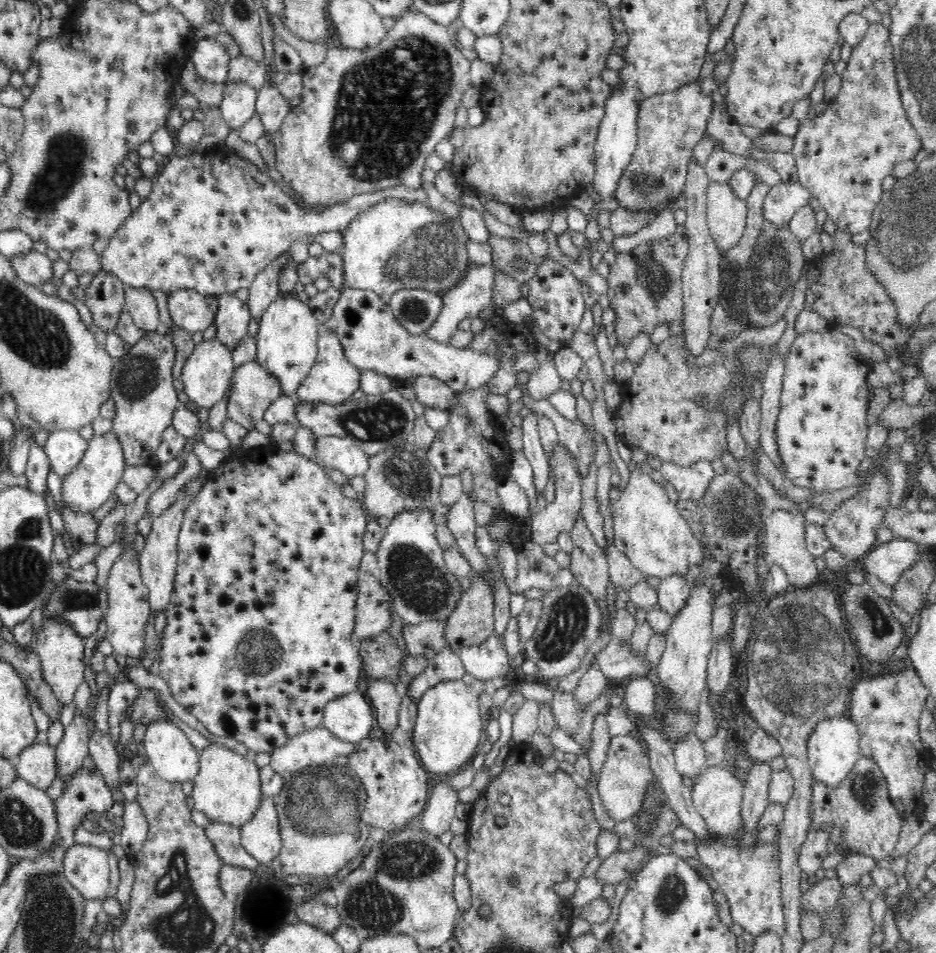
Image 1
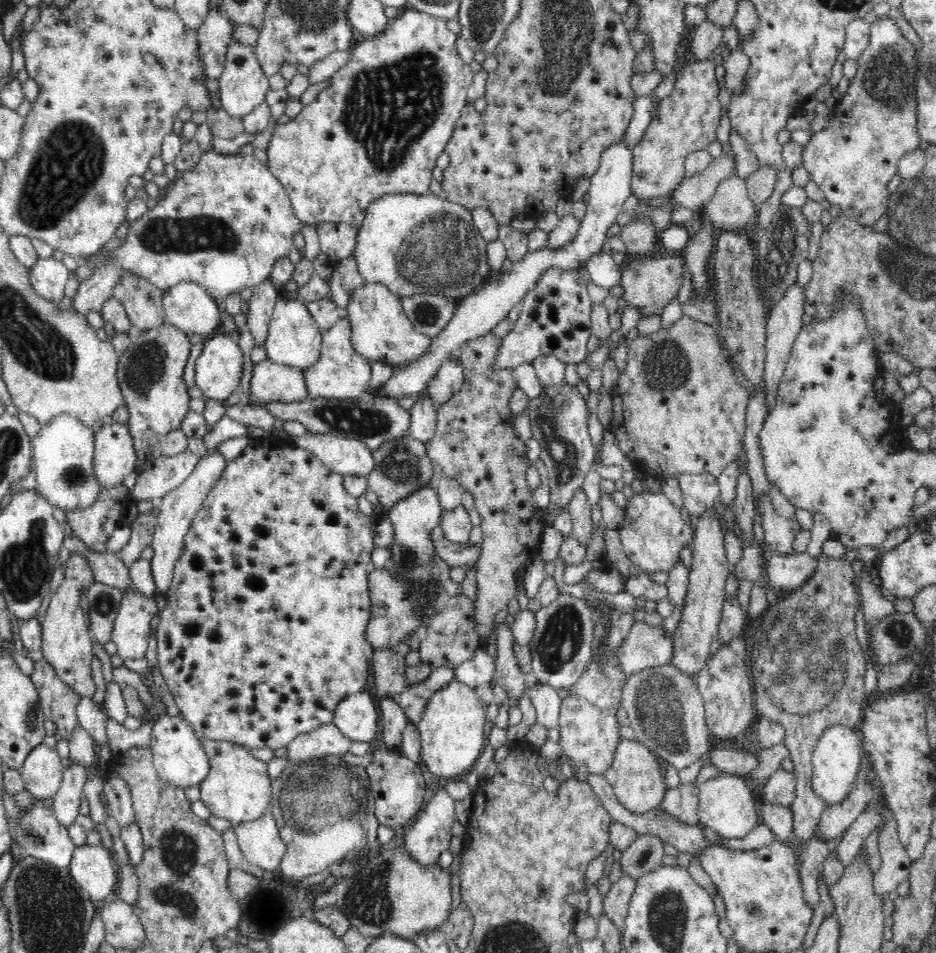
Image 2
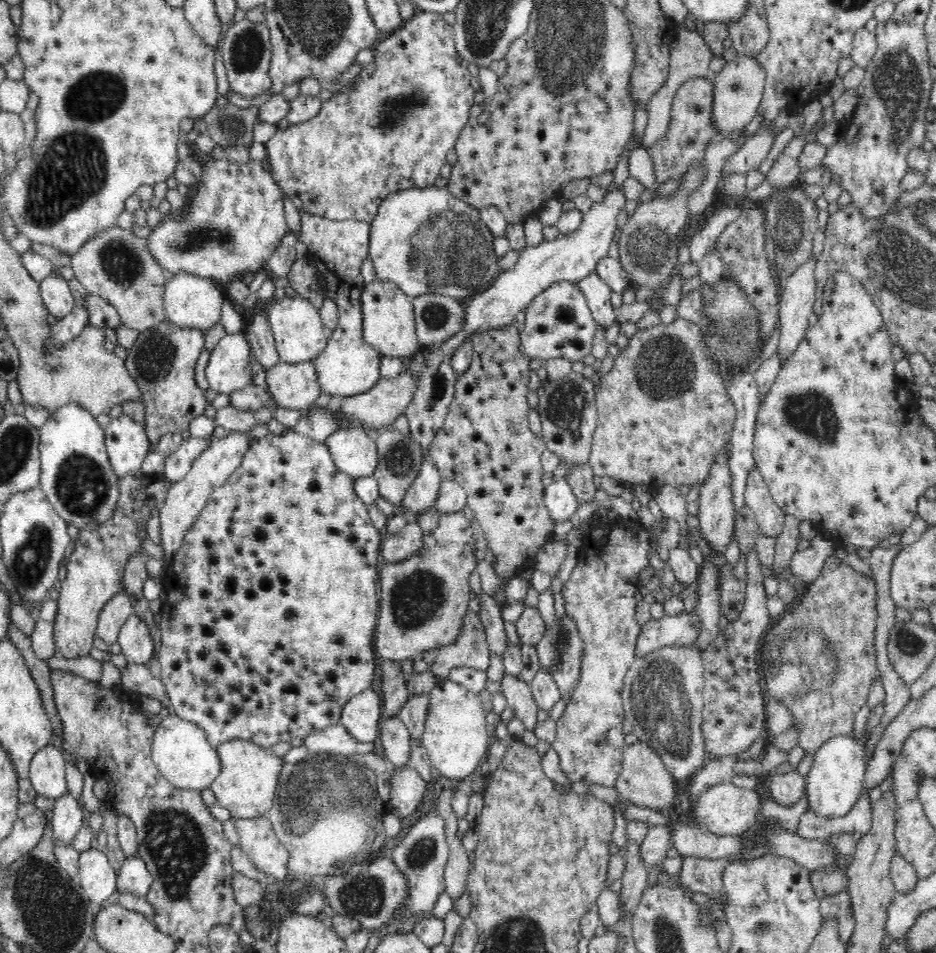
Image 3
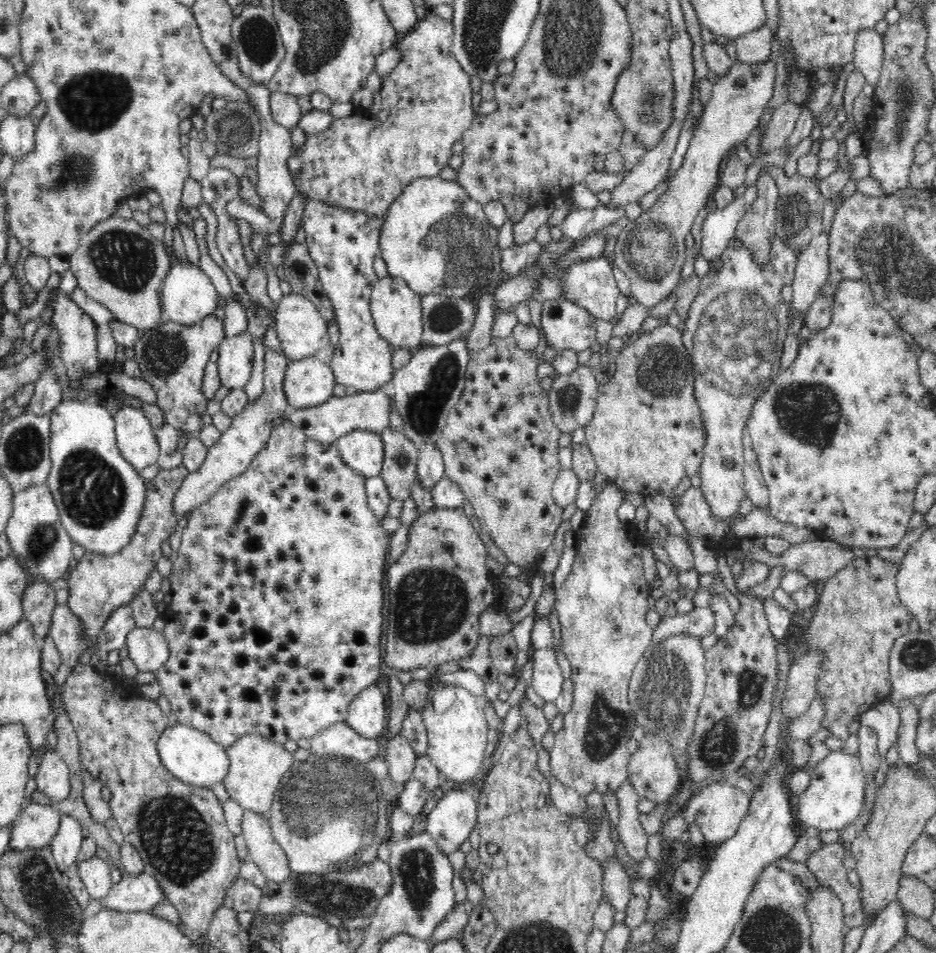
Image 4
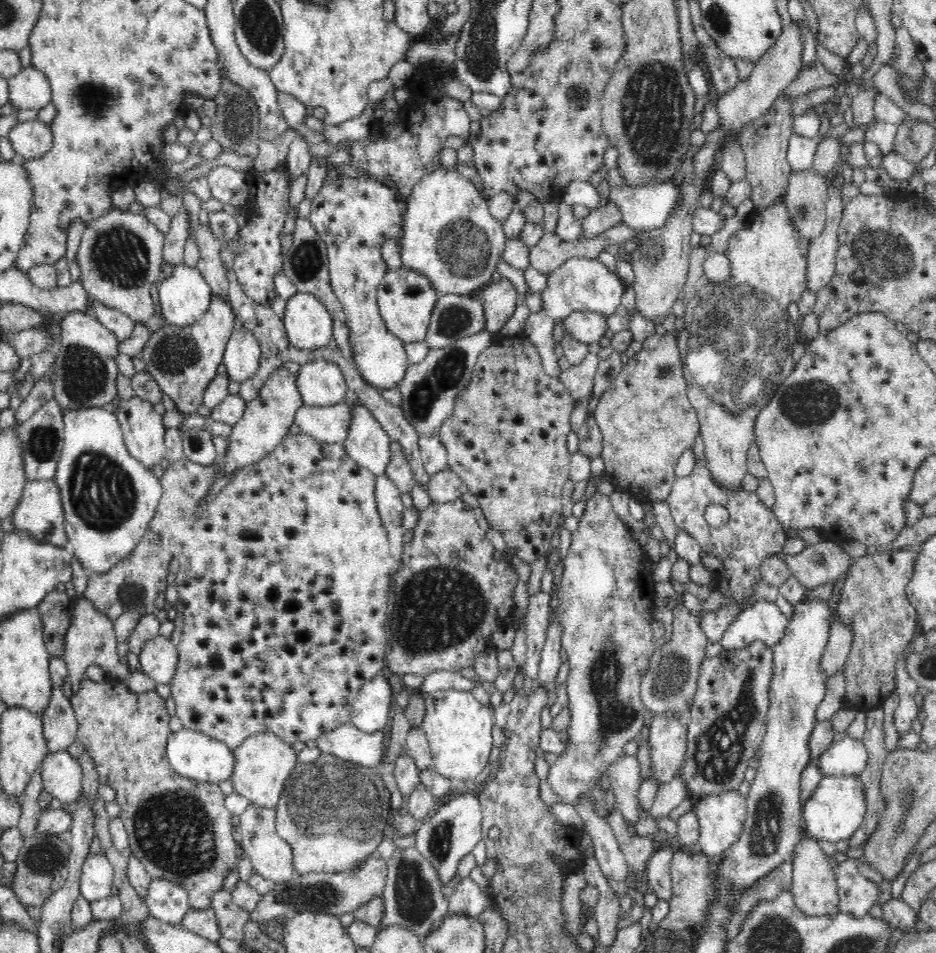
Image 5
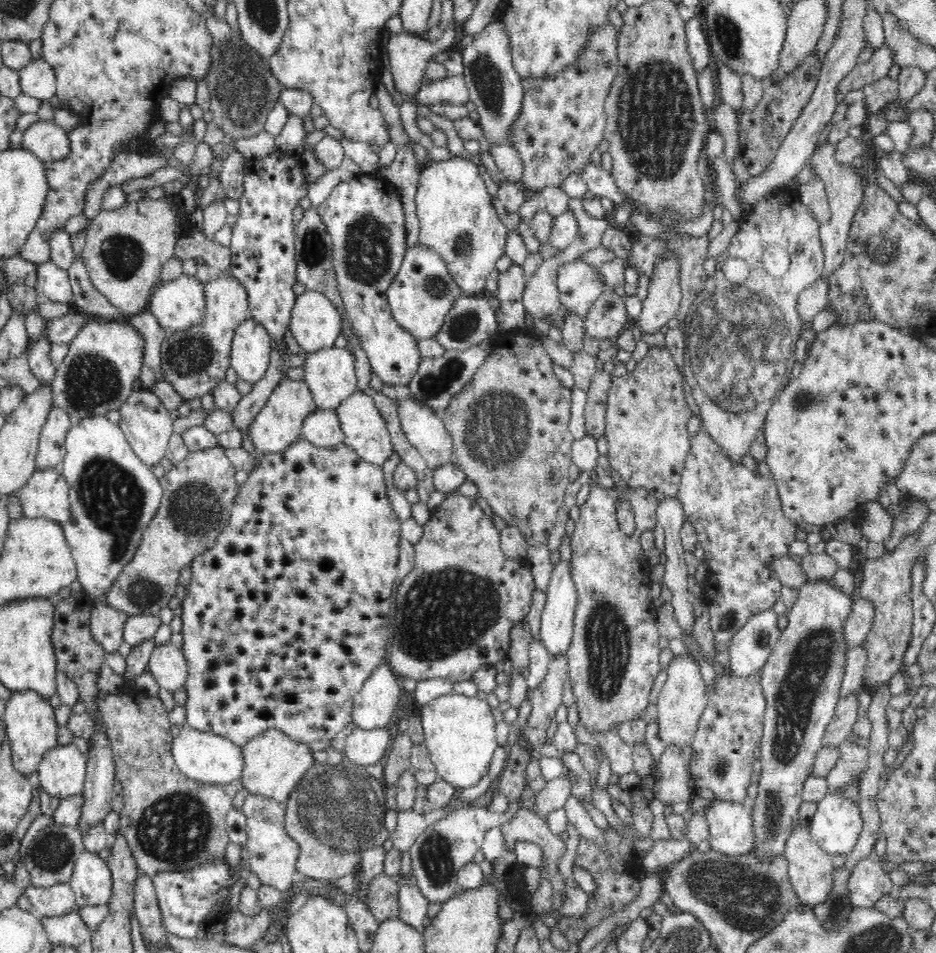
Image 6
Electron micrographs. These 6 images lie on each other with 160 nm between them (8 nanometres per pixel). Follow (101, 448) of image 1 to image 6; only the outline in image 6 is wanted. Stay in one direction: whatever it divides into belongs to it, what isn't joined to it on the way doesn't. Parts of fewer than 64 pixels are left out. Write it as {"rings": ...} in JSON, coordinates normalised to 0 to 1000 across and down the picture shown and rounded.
{"rings":[[[159,409],[142,411],[127,429],[128,449],[139,465],[141,472],[152,483],[153,487],[162,490],[173,483],[178,475],[179,464],[186,453],[186,441],[171,421],[171,418]]]}

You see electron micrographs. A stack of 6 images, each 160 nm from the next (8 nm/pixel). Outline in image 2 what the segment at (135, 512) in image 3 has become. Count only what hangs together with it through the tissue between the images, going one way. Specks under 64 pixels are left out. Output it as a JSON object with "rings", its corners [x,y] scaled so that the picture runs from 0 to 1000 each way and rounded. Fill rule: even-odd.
{"rings":[[[130,507],[119,513],[108,513],[98,531],[71,535],[72,550],[96,577],[114,579],[113,569],[120,558],[135,548],[136,532],[145,527],[138,523],[138,514]],[[75,580],[69,592],[69,603],[66,612],[53,626],[51,641],[44,653],[43,661],[43,682],[47,693],[56,698],[60,704],[60,709],[73,722],[79,723],[83,729],[100,730],[103,728],[103,718],[98,712],[98,669],[90,646],[90,640],[85,638],[85,631],[90,632],[88,623],[101,612],[100,601],[92,589],[92,584],[85,580]]]}

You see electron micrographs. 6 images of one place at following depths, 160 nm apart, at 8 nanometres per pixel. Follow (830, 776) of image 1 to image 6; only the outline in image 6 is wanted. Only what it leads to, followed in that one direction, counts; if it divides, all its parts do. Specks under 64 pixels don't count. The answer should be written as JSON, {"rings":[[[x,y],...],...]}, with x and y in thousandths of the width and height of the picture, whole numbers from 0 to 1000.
{"rings":[[[889,828],[874,843],[874,850],[862,863],[868,879],[888,899],[905,898],[913,890],[922,869],[918,845]]]}

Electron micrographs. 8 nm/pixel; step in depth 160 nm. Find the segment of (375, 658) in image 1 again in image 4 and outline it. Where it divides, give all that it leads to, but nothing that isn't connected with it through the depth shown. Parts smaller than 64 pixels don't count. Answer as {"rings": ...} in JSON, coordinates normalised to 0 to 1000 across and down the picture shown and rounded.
{"rings":[[[410,698],[409,702],[415,707],[415,761],[412,767],[415,772],[423,772],[428,769],[429,758],[434,753],[437,741],[434,739],[431,726],[433,720],[423,711],[423,702]]]}

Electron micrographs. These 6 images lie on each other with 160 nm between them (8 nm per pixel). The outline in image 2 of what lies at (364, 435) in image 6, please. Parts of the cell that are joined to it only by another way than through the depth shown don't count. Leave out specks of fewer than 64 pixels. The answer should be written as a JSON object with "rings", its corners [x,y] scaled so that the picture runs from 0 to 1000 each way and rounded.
{"rings":[[[333,453],[312,462],[322,471],[339,478],[351,493],[365,499],[392,502],[400,492],[399,474],[387,463]]]}

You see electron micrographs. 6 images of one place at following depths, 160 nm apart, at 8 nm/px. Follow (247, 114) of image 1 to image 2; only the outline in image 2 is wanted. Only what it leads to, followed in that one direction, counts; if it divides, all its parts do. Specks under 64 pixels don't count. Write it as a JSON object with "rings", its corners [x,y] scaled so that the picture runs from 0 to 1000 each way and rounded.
{"rings":[[[249,40],[241,54],[239,73],[234,82],[235,108],[248,123],[261,124],[271,115],[274,110],[280,109],[284,105],[284,97],[287,93],[286,81],[278,71],[278,65],[274,64],[271,50],[272,47],[254,45]]]}

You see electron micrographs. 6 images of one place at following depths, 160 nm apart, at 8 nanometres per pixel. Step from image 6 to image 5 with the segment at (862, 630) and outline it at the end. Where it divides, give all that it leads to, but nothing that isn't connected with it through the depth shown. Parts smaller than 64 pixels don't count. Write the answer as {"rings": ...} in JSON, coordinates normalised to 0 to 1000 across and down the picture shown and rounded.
{"rings":[[[896,653],[896,656],[891,654],[887,658],[887,669],[876,693],[876,702],[880,704],[882,710],[887,711],[902,701],[908,678],[910,678],[910,660],[902,656],[902,653]]]}

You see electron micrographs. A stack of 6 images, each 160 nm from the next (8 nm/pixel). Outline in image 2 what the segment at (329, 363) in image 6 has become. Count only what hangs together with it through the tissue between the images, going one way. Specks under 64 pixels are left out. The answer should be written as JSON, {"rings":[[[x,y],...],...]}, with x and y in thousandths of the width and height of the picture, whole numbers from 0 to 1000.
{"rings":[[[280,378],[270,384],[269,397],[267,398],[267,411],[269,414],[266,420],[259,421],[270,429],[283,427],[288,422],[324,422],[331,418],[325,401],[325,392],[321,388],[310,384],[299,383],[288,378]]]}

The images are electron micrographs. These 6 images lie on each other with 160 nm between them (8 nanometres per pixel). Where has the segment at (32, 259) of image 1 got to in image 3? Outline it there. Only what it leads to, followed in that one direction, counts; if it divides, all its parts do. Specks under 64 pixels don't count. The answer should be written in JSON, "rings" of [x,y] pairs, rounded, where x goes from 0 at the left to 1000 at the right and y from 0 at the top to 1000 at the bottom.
{"rings":[[[58,282],[41,299],[47,321],[61,335],[75,329],[77,323],[83,318],[77,310],[73,297],[64,289],[60,289]]]}

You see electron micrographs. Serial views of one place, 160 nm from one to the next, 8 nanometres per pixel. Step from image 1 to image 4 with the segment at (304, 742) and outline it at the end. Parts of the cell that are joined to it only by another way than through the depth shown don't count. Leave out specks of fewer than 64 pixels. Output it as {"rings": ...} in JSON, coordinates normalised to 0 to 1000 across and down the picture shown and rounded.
{"rings":[[[370,758],[359,759],[330,775],[332,791],[346,793],[355,791],[393,800],[406,792],[403,775],[391,774],[380,769]]]}

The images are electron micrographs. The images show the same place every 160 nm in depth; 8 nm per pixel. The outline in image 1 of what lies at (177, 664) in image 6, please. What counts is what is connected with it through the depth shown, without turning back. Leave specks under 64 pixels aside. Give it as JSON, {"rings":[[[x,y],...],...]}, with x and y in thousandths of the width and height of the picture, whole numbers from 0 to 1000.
{"rings":[[[139,575],[130,581],[130,586],[123,588],[124,592],[118,596],[118,607],[114,607],[113,624],[115,624],[115,639],[112,642],[112,669],[118,673],[121,684],[132,688],[150,689],[154,680],[154,665],[158,658],[161,639],[158,630],[158,616],[151,605],[151,598],[146,579]]]}

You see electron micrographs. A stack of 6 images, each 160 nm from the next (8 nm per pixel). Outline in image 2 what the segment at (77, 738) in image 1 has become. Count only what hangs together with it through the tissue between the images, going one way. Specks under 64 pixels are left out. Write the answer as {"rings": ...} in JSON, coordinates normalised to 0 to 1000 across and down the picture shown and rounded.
{"rings":[[[76,797],[77,803],[68,808],[62,831],[57,835],[58,845],[54,847],[58,857],[68,868],[75,868],[84,856],[89,829],[92,821],[93,805]]]}

